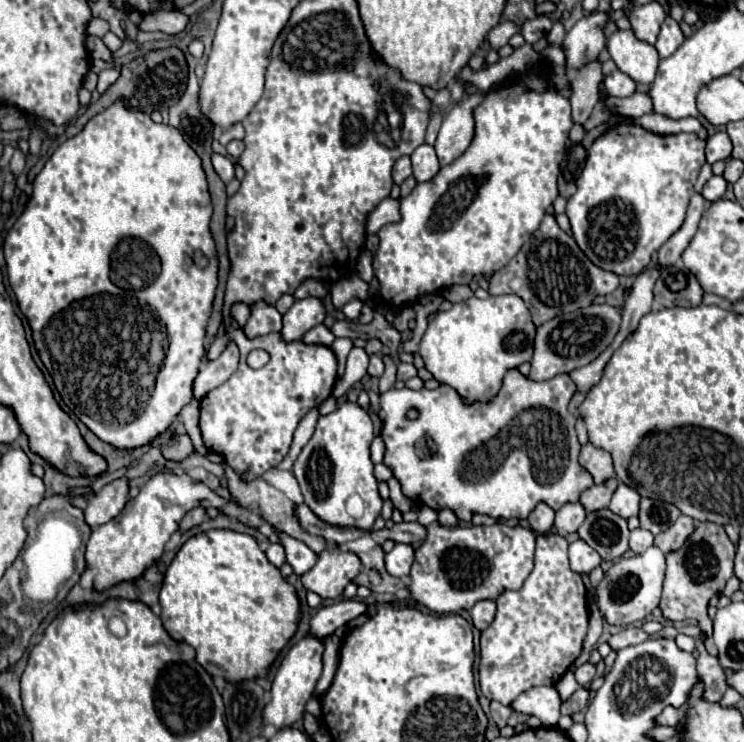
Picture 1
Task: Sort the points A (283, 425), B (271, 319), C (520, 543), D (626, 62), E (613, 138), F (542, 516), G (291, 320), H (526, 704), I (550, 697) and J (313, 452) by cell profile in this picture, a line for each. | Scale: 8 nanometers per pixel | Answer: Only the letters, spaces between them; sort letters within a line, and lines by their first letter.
A
B
C
D
E
F
G
H I
J

